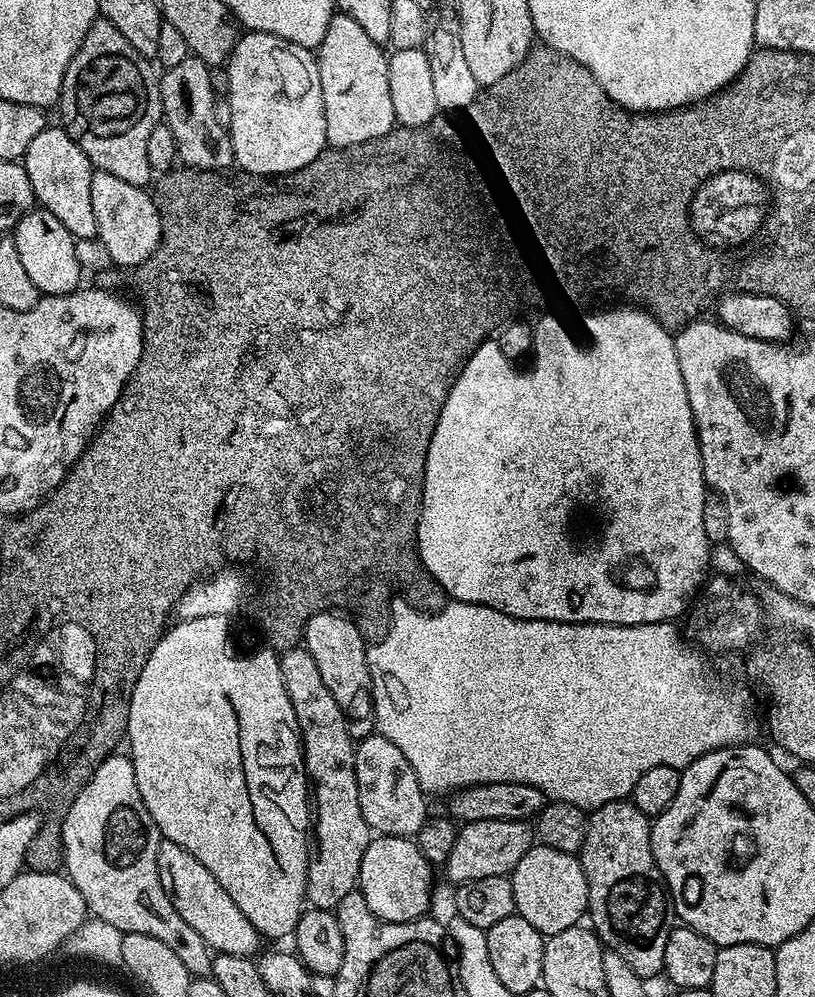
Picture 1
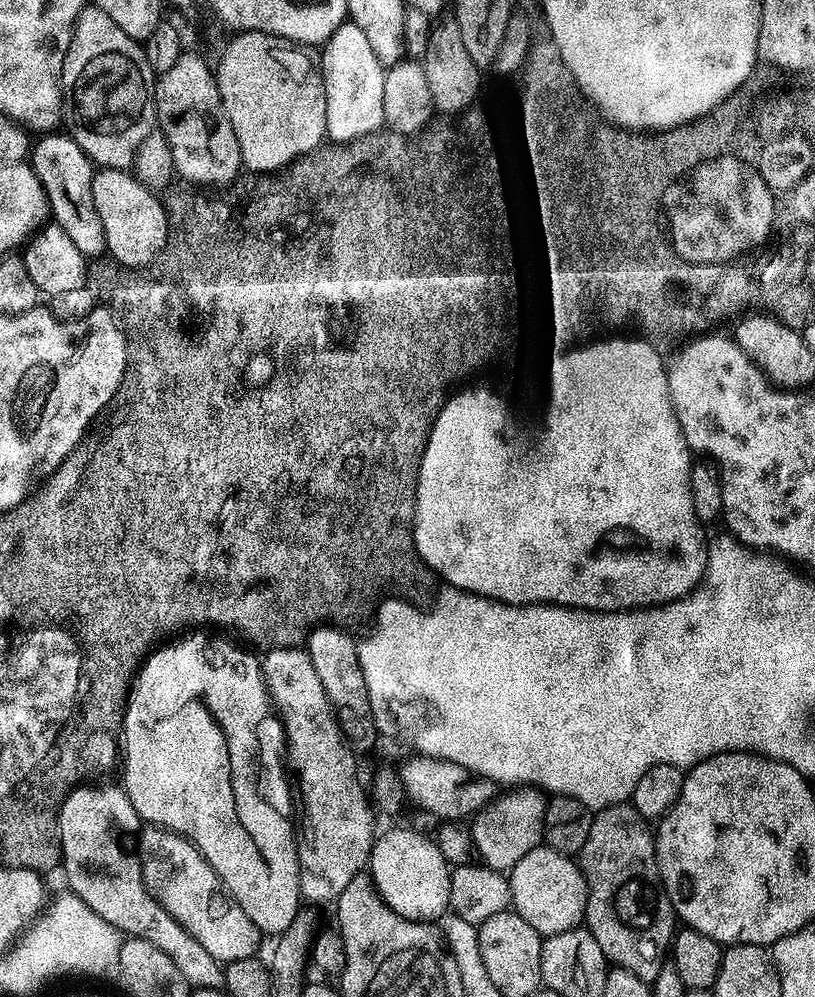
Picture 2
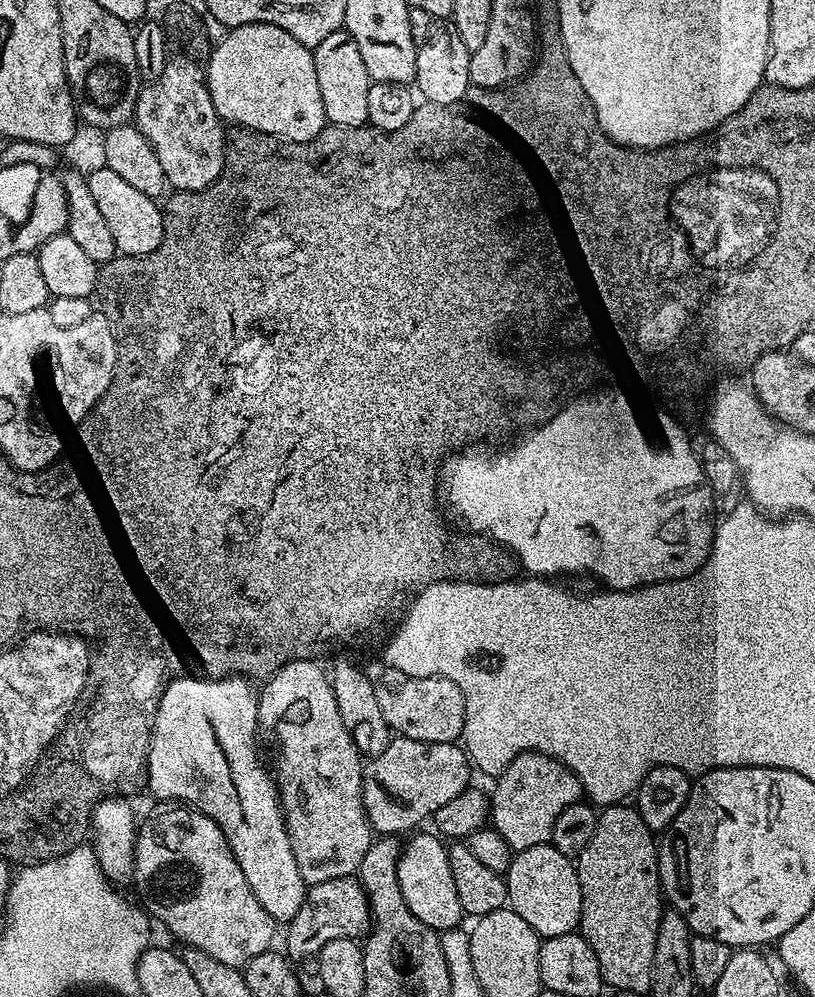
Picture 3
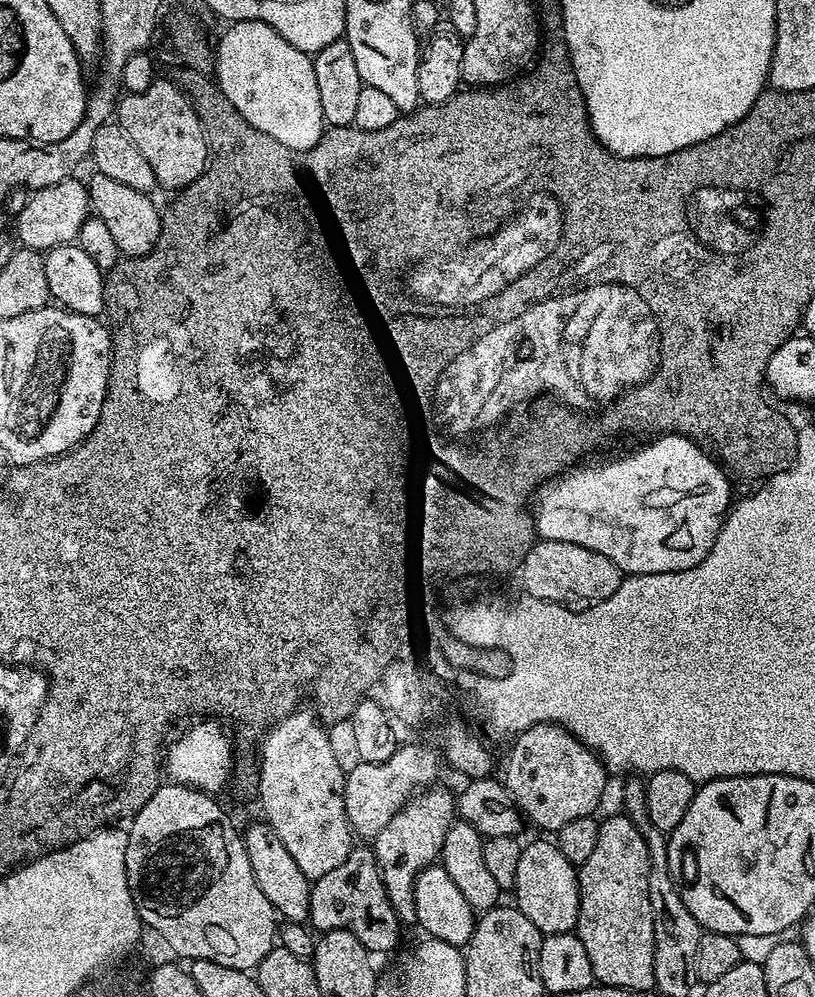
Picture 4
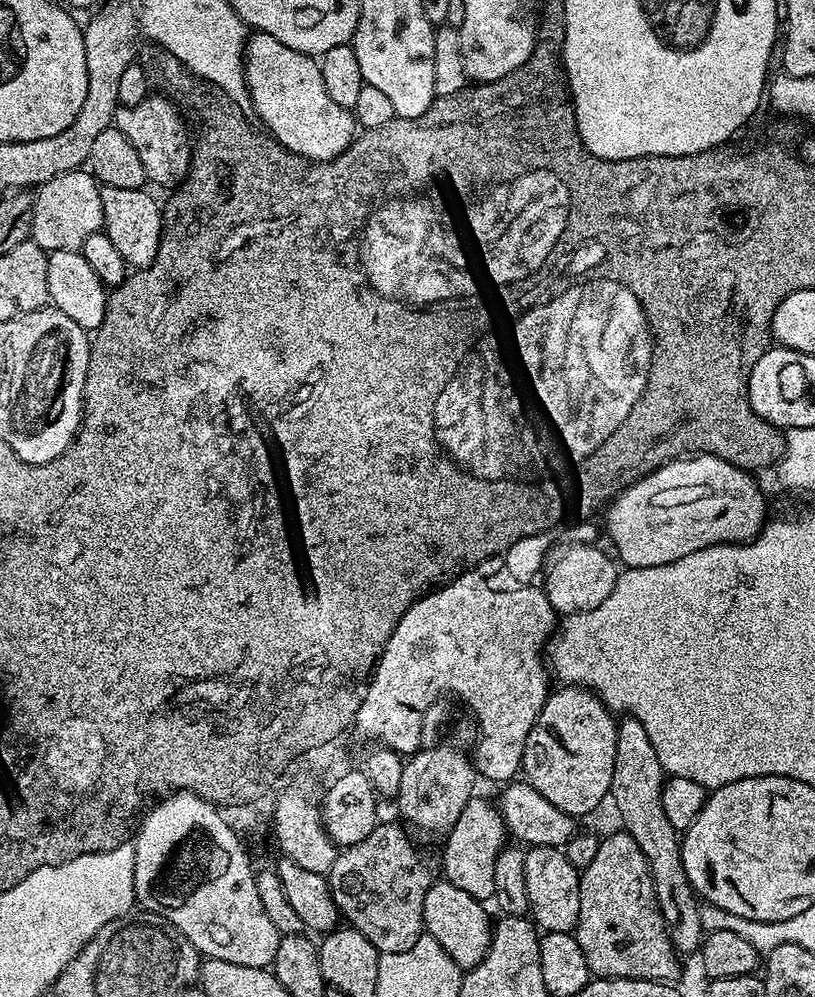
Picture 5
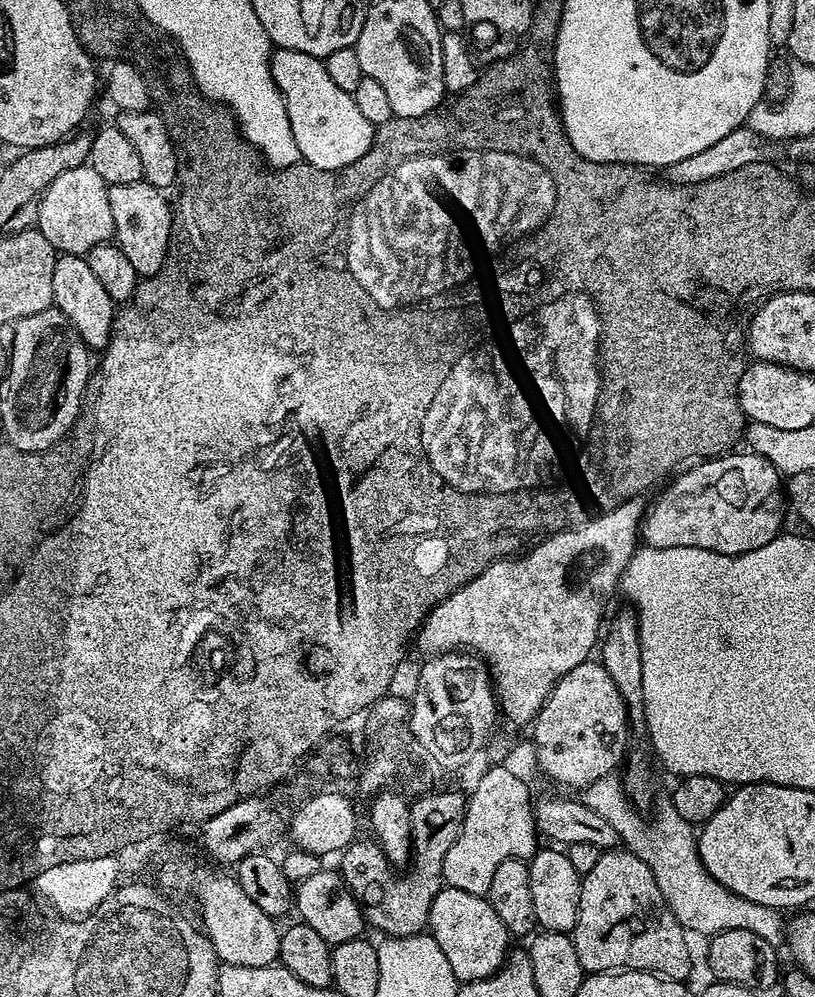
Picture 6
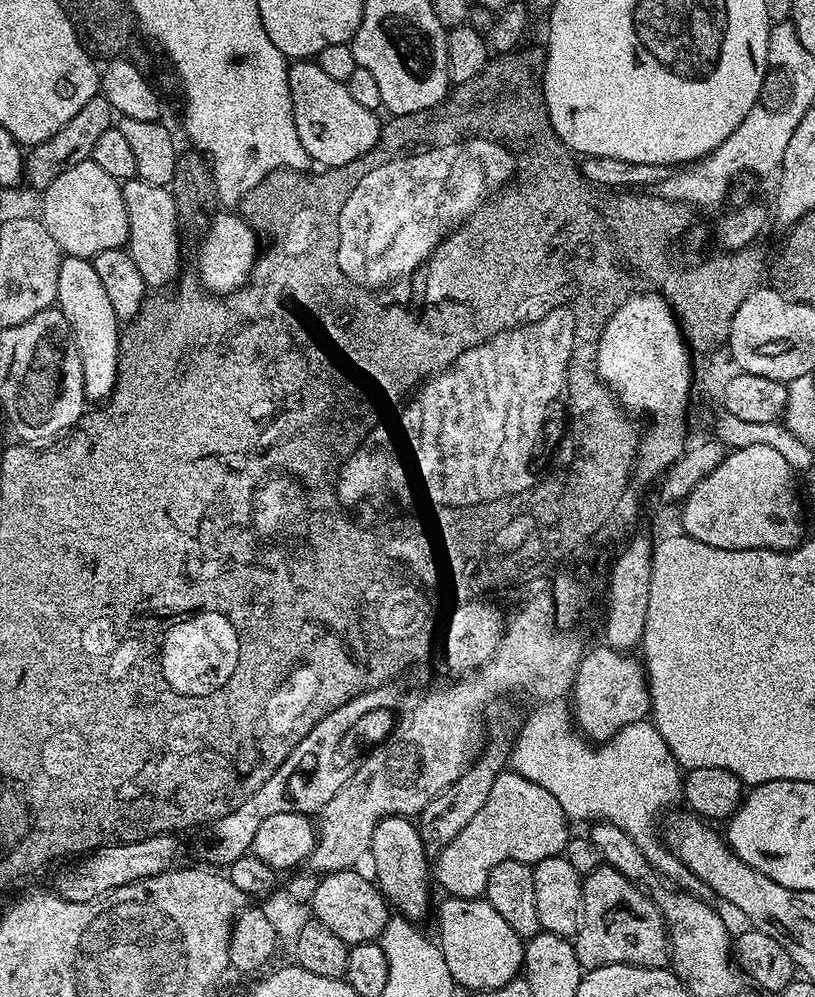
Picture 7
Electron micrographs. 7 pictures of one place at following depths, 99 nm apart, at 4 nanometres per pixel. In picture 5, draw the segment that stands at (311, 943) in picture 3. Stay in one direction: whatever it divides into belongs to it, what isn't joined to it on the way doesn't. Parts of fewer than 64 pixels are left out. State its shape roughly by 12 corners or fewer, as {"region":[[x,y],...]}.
{"region":[[399,823],[326,874],[336,909],[382,954],[425,935],[434,883]]}

